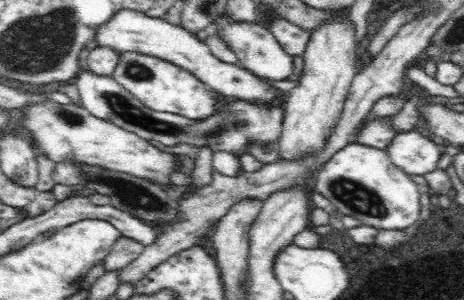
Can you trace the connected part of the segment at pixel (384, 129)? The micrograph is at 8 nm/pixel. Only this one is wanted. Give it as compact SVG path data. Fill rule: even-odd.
M374 117L370 121L362 122L354 135L356 141L385 151L385 147L394 136L404 133L392 124L392 119L393 117Z

